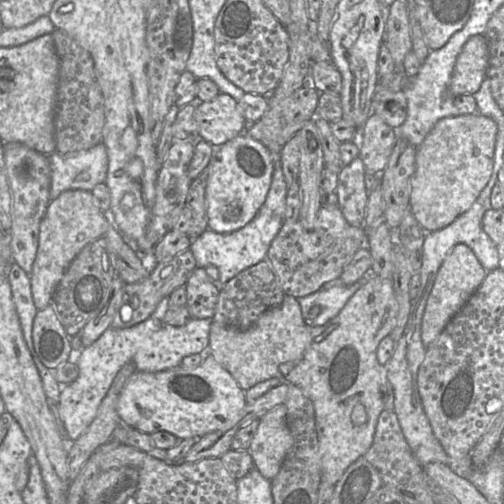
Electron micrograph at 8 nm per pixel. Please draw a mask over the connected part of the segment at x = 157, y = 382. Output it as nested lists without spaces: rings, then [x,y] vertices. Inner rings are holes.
[[[210,354],[196,368],[136,371],[120,393],[117,414],[124,425],[145,434],[166,431],[184,440],[231,429],[240,420],[246,404],[245,391]]]

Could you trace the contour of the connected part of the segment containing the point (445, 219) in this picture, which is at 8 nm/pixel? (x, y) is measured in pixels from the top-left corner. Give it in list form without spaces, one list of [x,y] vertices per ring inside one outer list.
[[[480,113],[440,119],[416,152],[410,211],[425,231],[436,231],[466,212],[487,185],[494,163],[497,125]]]

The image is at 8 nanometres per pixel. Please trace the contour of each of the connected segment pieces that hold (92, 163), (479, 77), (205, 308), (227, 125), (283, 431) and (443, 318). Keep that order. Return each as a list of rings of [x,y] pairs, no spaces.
[[[99,143],[90,149],[67,154],[54,152],[48,155],[48,160],[51,169],[50,200],[56,199],[66,190],[91,191],[97,184],[104,183],[107,176],[108,156],[103,143]]]
[[[483,35],[472,36],[457,57],[449,92],[452,96],[475,94],[486,78],[488,48]]]
[[[196,267],[186,284],[186,307],[191,318],[212,319],[221,287],[206,274],[205,268]]]
[[[225,93],[199,103],[195,118],[199,134],[213,147],[220,147],[243,133],[246,123],[238,101]]]
[[[282,404],[260,419],[248,451],[254,467],[263,477],[272,481],[292,446],[293,436],[286,423],[286,406]]]
[[[457,244],[451,248],[438,270],[423,314],[421,339],[426,348],[438,338],[448,322],[478,289],[486,275],[487,271],[482,267],[470,247],[465,244]]]

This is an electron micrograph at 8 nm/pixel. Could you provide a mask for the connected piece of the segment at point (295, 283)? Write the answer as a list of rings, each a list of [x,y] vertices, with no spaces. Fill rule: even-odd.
[[[322,206],[313,229],[305,229],[300,221],[284,222],[268,249],[266,260],[277,274],[283,292],[300,298],[319,291],[325,283],[339,279],[344,267],[361,248],[368,248],[366,231],[362,227],[350,225],[338,206]]]

